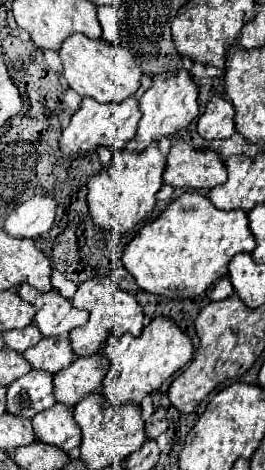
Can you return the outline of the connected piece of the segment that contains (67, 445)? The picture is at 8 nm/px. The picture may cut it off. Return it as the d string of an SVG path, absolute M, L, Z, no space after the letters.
M57 405L41 415L35 415L33 431L41 443L55 445L65 453L79 447L81 441L81 429L73 423L73 411L65 411L65 407Z

